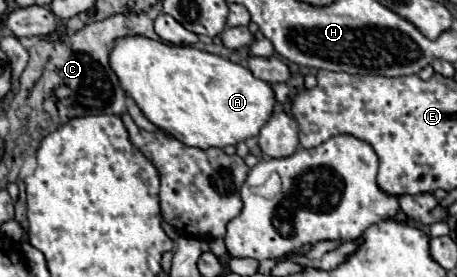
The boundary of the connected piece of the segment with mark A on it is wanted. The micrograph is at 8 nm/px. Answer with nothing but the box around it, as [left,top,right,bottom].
[110,36,276,150]

